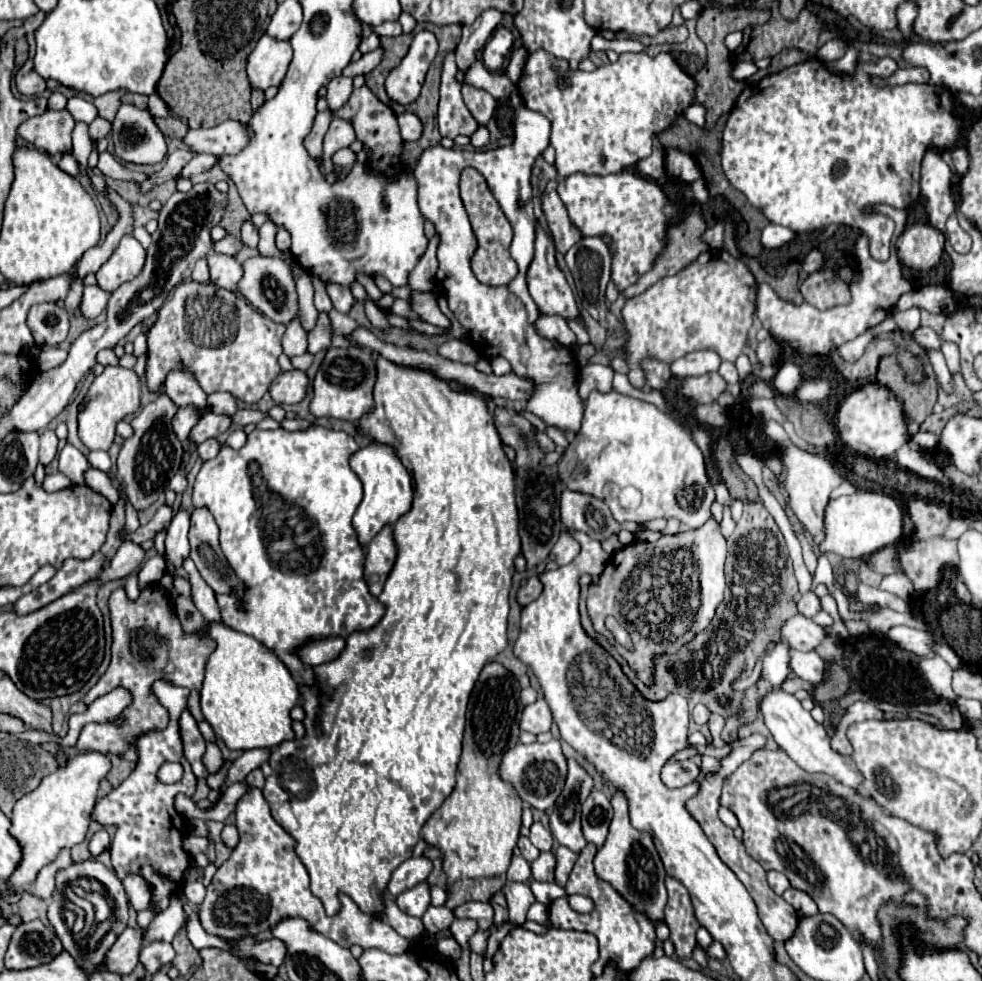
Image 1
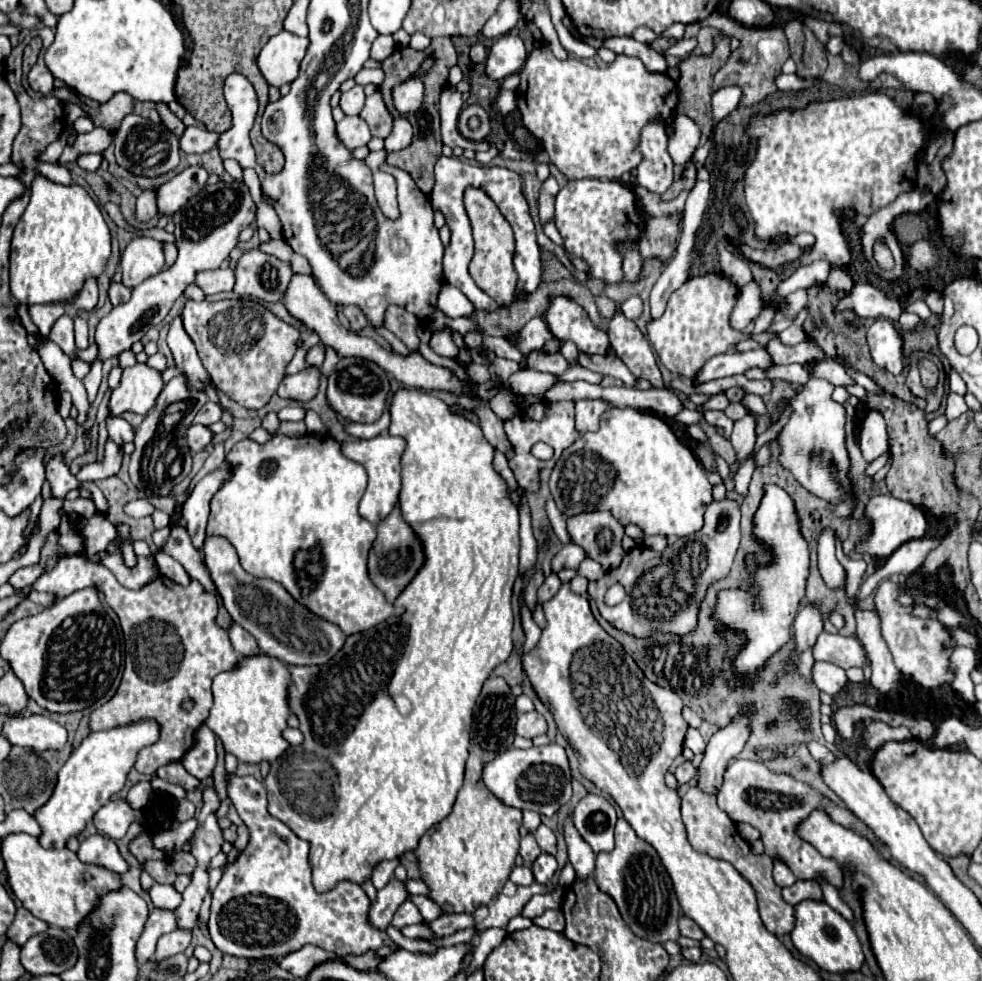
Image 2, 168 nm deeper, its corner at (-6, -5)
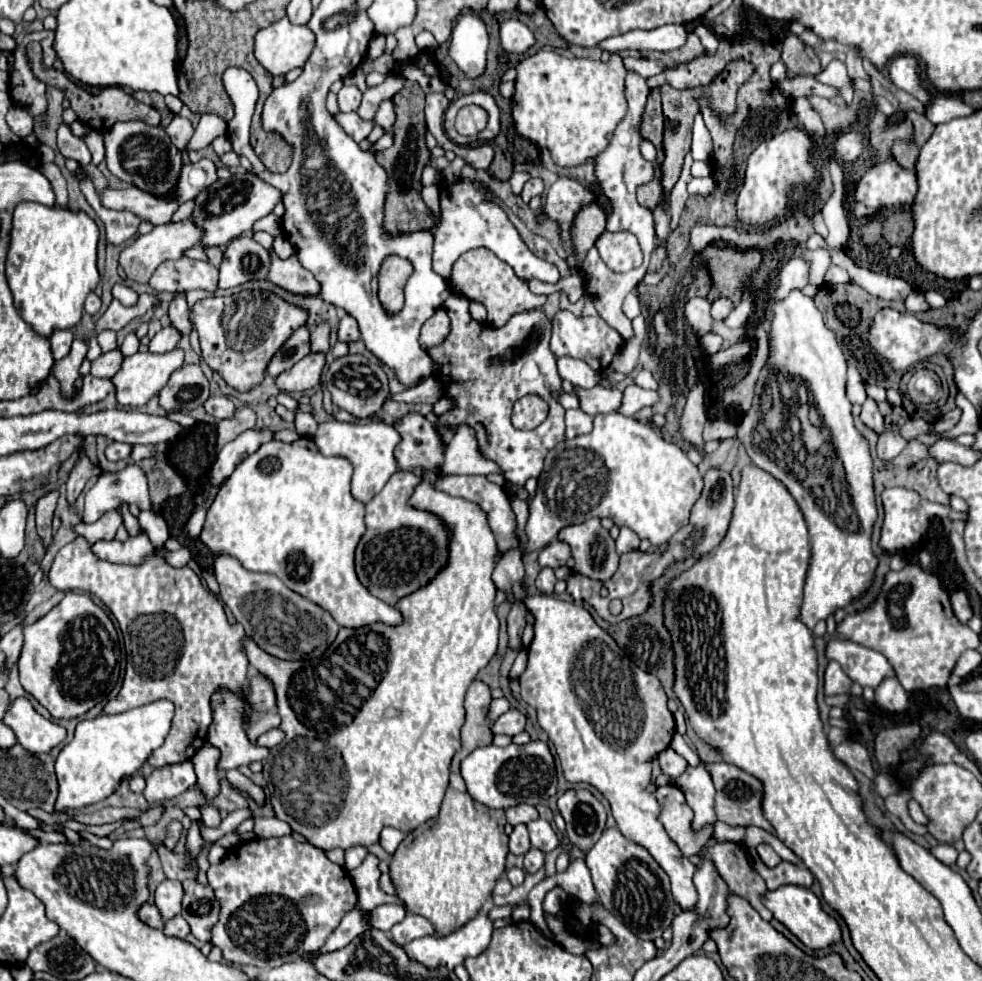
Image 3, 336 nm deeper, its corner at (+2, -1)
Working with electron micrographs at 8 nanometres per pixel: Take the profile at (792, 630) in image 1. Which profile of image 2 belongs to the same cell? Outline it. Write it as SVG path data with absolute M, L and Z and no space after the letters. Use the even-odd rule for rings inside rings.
M820 633L816 645L814 645L814 659L816 661L830 661L842 669L860 667L864 669L868 665L868 655L864 647L854 637L842 637L832 633Z

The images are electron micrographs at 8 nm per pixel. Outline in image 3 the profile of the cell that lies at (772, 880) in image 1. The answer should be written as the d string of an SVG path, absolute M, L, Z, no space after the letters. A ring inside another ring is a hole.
M760 843L756 849L758 849L758 855L760 855L760 859L764 861L764 865L766 865L766 867L776 867L776 863L782 863L780 855L778 855L770 845Z

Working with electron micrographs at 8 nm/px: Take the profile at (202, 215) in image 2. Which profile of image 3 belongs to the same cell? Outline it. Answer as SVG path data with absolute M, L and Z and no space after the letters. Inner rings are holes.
M234 173L230 179L218 179L216 183L212 183L212 187L204 189L200 195L194 197L194 211L190 219L192 223L196 223L196 227L204 231L200 245L220 247L248 233L258 219L272 213L274 205L280 199L282 199L280 191L276 191L272 185L264 183L252 173Z

